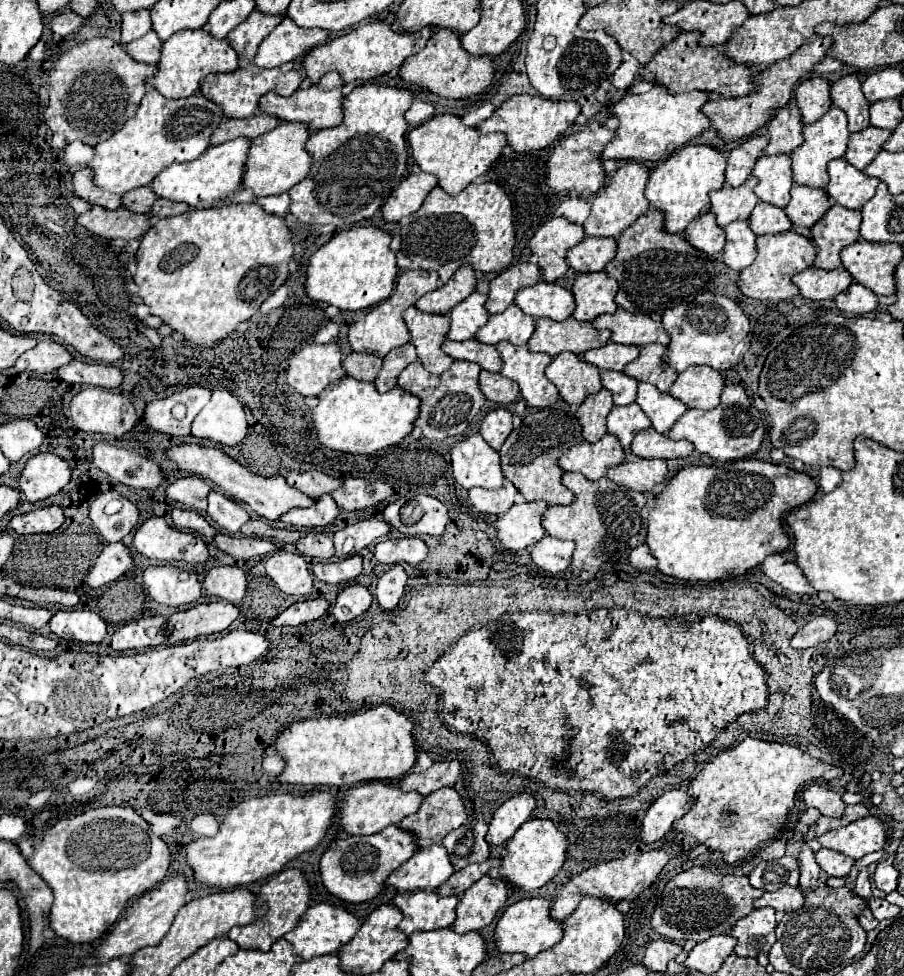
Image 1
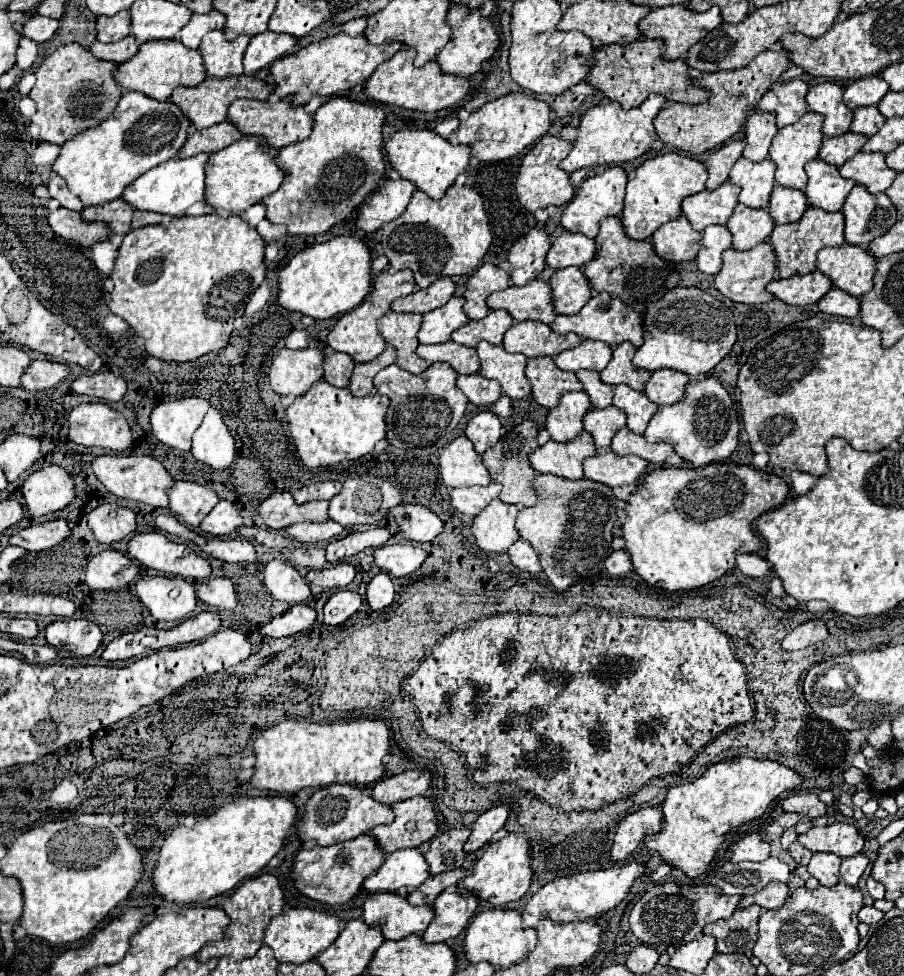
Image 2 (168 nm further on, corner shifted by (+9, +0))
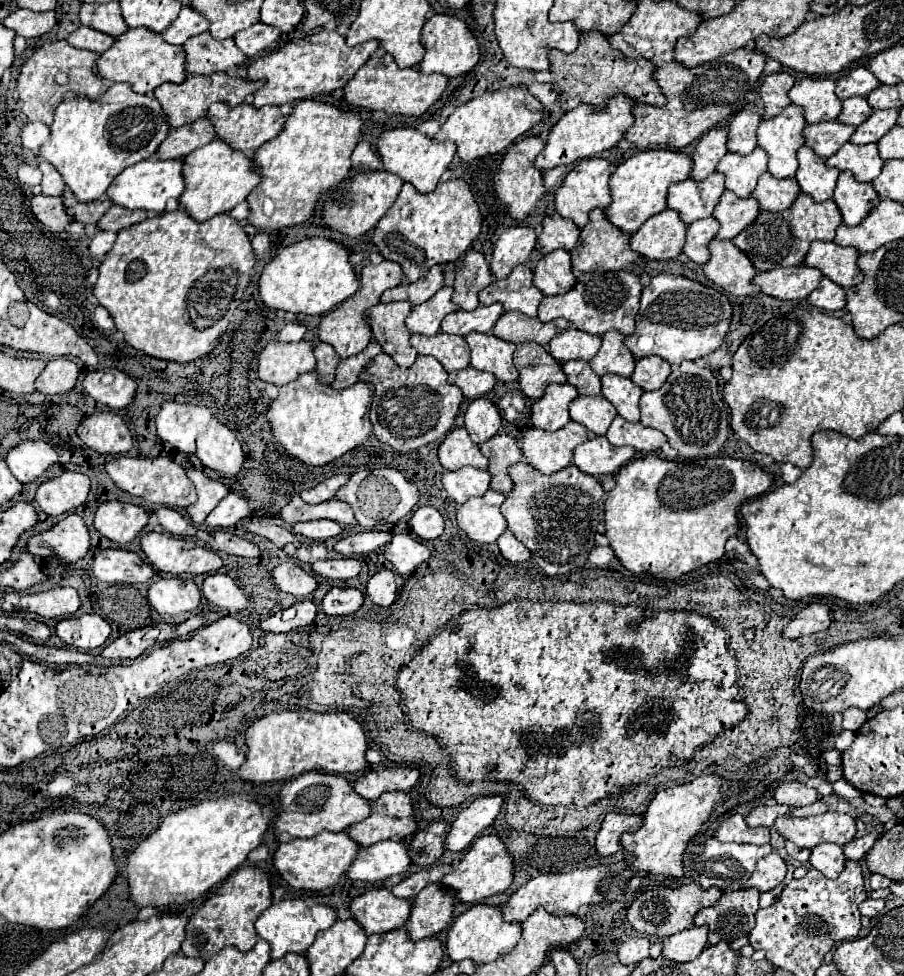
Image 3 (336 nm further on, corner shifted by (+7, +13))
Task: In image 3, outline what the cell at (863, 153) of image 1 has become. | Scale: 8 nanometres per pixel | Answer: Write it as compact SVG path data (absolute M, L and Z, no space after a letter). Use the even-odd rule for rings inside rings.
M821 122L821 124L807 124L803 128L805 146L813 148L817 156L829 158L835 154L853 134L853 126L845 126L839 122Z

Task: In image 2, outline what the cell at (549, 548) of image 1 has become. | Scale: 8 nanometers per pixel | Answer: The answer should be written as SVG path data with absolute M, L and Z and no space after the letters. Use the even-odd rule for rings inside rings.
M519 539L517 543L513 543L509 547L509 557L511 557L511 563L523 571L529 571L529 573L539 573L541 571L541 563L539 563L539 555L537 551L533 549L531 543L527 543L525 539Z

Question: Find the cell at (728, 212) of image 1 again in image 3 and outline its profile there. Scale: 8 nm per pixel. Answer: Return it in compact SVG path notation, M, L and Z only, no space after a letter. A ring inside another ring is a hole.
M719 172L709 174L705 180L683 180L669 186L667 192L667 208L677 210L685 224L691 224L701 218L709 218L713 214L713 206L717 198L723 194L725 178Z

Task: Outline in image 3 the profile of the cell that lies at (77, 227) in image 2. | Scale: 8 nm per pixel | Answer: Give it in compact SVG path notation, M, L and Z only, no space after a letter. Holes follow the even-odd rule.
M37 194L29 198L28 205L36 217L35 220L41 222L47 230L63 232L71 224L69 216L65 214L65 210L61 206L61 198Z

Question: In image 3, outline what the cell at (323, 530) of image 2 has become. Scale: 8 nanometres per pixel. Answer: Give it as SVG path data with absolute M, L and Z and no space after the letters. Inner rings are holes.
M319 520L319 522L297 522L297 526L293 526L293 532L301 534L313 542L321 542L321 540L339 536L343 532L343 528L337 522Z

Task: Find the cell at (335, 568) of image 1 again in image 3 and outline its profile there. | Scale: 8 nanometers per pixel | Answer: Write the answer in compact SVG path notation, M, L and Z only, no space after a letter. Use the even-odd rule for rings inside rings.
M337 558L337 560L321 560L311 564L313 572L323 578L339 578L349 580L361 572L361 564L355 558Z

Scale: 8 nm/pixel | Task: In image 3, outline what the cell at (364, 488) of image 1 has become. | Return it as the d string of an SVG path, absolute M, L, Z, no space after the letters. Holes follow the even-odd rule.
M379 468L379 470L359 470L351 476L351 480L337 492L337 498L347 502L365 530L377 532L391 532L391 528L403 520L419 502L419 490L415 484L405 480L405 476L393 468ZM401 512L401 514L395 514Z

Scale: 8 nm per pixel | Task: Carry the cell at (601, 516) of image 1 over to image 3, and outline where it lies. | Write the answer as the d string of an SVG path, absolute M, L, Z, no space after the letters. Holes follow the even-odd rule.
M525 462L509 466L507 472L513 480L513 490L501 504L501 514L507 520L507 528L529 548L531 558L547 576L567 574L581 568L587 562L589 552L595 548L593 538L597 526L603 522L605 490L601 484L573 464L549 476L525 466Z

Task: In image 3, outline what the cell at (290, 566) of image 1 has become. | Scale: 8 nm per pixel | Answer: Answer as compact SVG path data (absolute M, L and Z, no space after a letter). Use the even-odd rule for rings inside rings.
M287 560L273 570L275 584L283 590L293 594L295 598L307 598L317 590L317 580L313 574L305 572L297 562Z

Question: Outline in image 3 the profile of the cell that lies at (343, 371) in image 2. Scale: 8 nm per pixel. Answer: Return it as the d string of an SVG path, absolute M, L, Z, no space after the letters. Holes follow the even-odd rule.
M319 342L313 350L315 354L315 360L317 360L317 366L315 366L315 372L319 376L319 382L321 384L331 384L333 378L335 378L335 368L339 364L339 358L335 354L335 350L329 346L329 344L323 344Z

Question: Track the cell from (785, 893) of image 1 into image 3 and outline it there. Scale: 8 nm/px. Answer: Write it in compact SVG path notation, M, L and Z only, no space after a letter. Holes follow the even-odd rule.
M767 854L763 856L757 866L755 866L755 872L751 874L751 878L745 882L745 888L757 888L759 892L767 892L775 886L779 886L785 878L785 872L787 872L787 866L783 862L783 858L779 854Z

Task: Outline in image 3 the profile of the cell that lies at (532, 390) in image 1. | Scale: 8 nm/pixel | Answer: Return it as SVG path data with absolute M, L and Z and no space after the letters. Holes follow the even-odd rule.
M471 332L465 336L465 340L469 346L473 368L491 372L501 382L517 380L517 370L513 366L515 344L481 332Z

